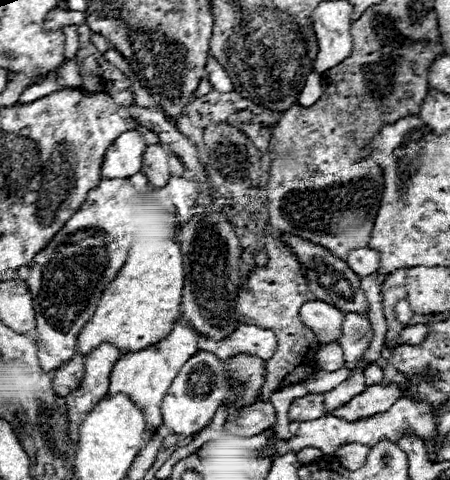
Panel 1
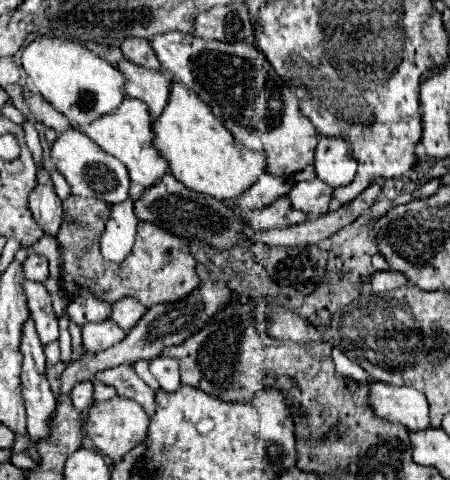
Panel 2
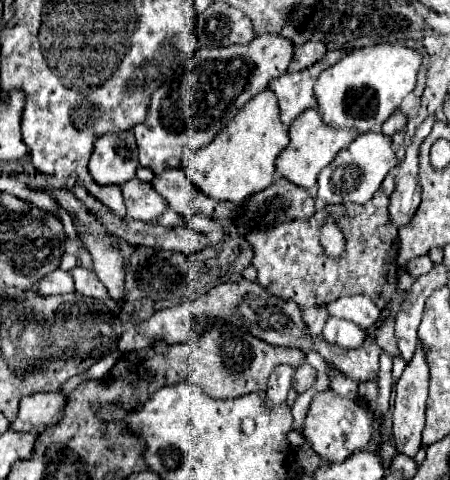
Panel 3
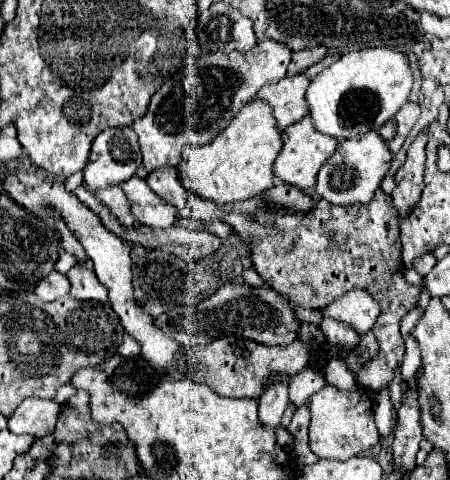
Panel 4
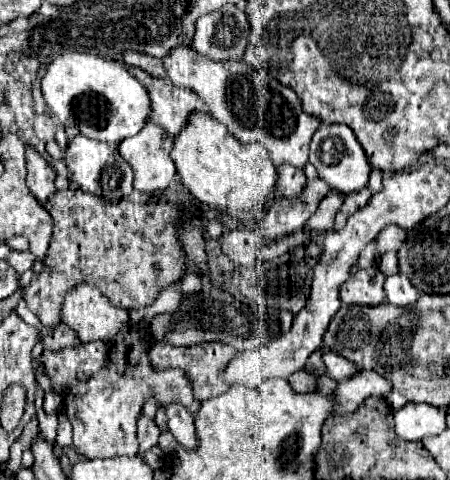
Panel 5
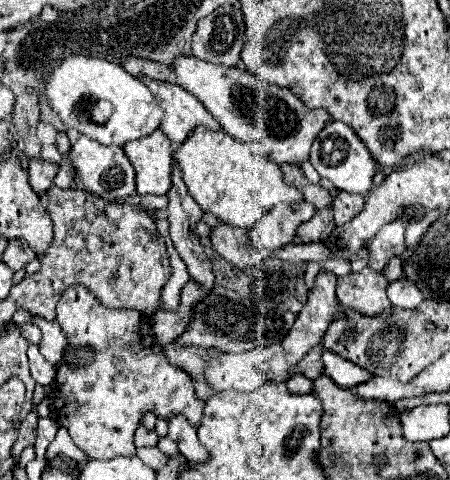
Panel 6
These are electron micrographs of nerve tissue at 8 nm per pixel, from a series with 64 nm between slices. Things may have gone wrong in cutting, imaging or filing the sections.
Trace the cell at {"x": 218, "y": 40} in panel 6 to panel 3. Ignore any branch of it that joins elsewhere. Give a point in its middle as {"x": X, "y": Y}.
{"x": 219, "y": 24}

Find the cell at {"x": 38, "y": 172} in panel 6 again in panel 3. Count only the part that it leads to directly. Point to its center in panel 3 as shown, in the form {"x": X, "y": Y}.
{"x": 404, "y": 201}

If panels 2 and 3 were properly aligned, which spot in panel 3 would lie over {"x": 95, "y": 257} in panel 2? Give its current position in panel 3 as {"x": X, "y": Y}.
{"x": 354, "y": 257}

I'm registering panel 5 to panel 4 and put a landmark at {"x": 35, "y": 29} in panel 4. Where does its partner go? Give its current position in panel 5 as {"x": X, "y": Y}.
{"x": 414, "y": 29}

